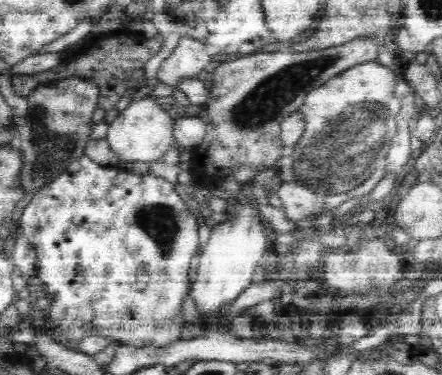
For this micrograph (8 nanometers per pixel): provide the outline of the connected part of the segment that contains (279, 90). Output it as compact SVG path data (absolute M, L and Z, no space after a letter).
M354 39L342 45L328 46L324 49L300 52L252 53L240 59L226 60L212 73L213 86L209 91L209 99L204 105L206 109L196 115L206 121L206 136L202 143L192 149L191 161L194 161L194 177L197 186L208 187L227 178L232 184L236 183L233 176L235 166L250 164L258 168L273 168L275 162L282 156L283 141L281 140L281 125L286 117L300 112L306 95L314 87L322 86L331 77L358 65L376 59L380 53L380 45L376 39Z

